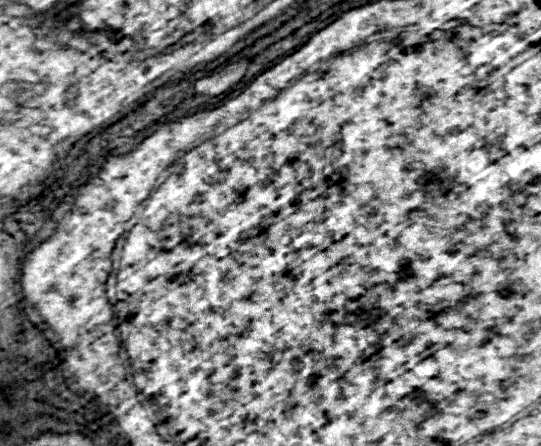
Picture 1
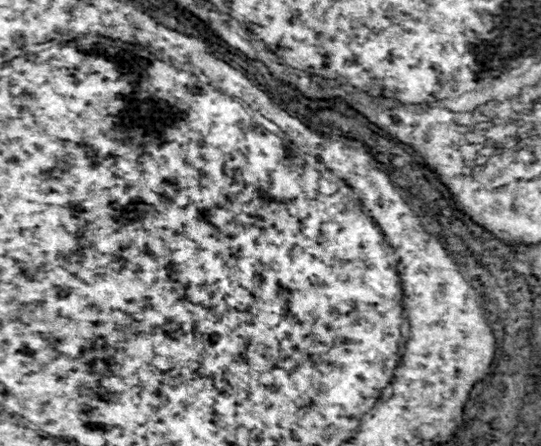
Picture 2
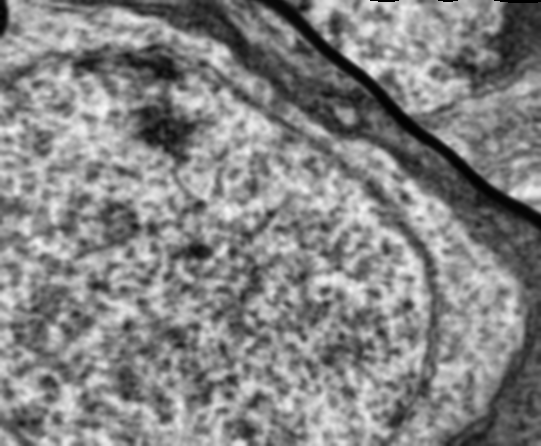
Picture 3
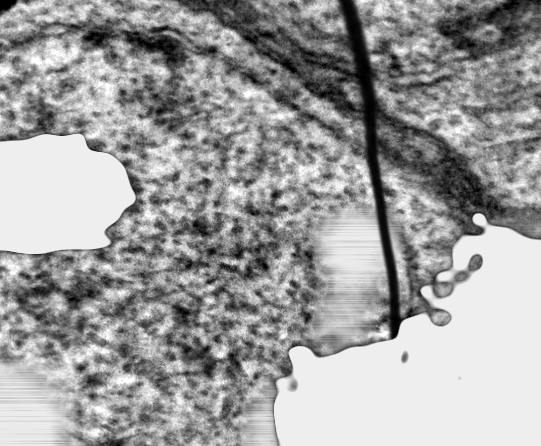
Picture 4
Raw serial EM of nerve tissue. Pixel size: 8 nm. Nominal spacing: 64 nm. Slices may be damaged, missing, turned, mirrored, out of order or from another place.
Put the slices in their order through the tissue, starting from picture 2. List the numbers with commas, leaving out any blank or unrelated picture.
2, 3, 4, 1

